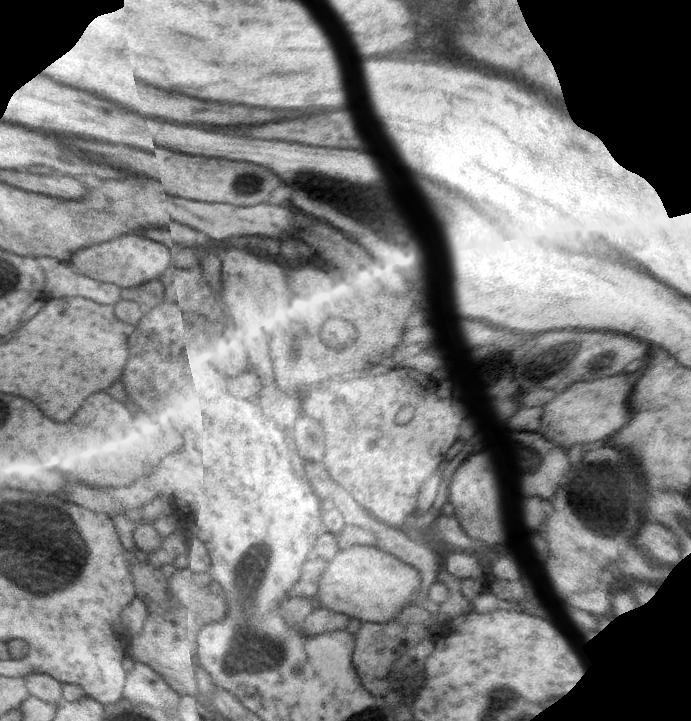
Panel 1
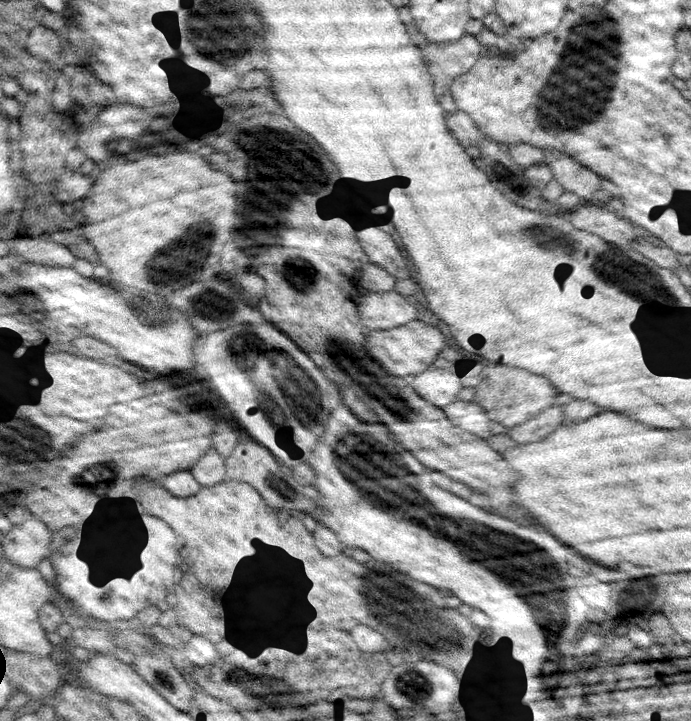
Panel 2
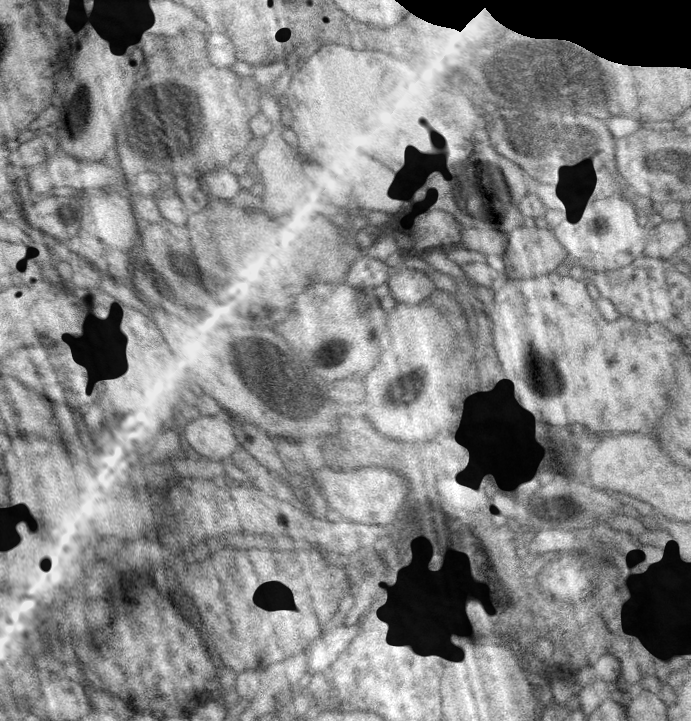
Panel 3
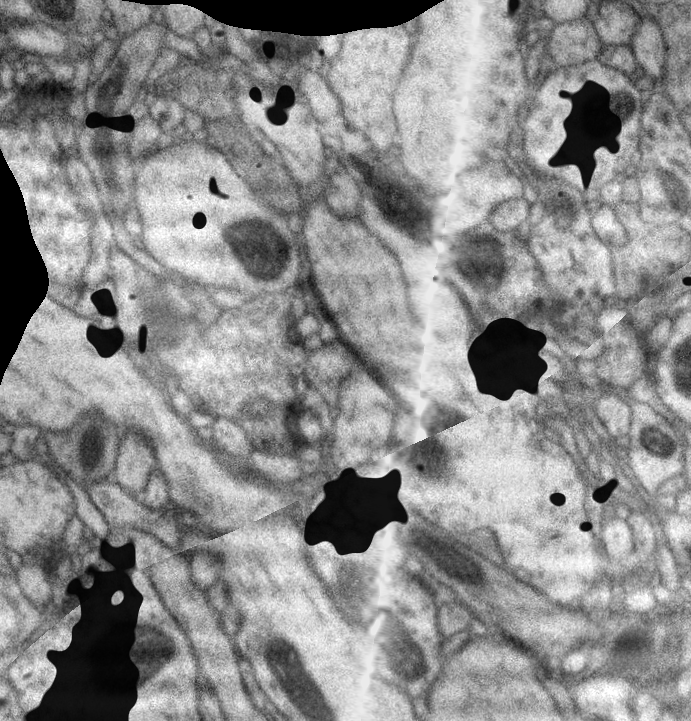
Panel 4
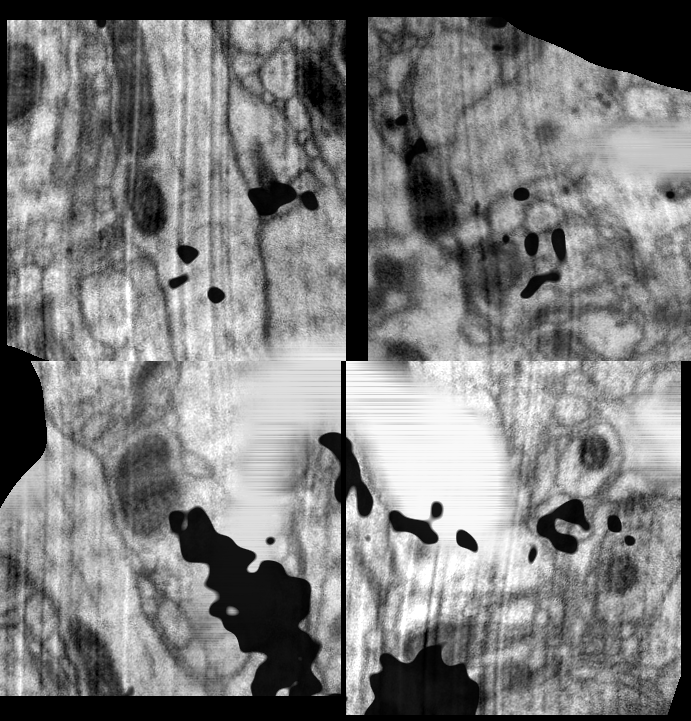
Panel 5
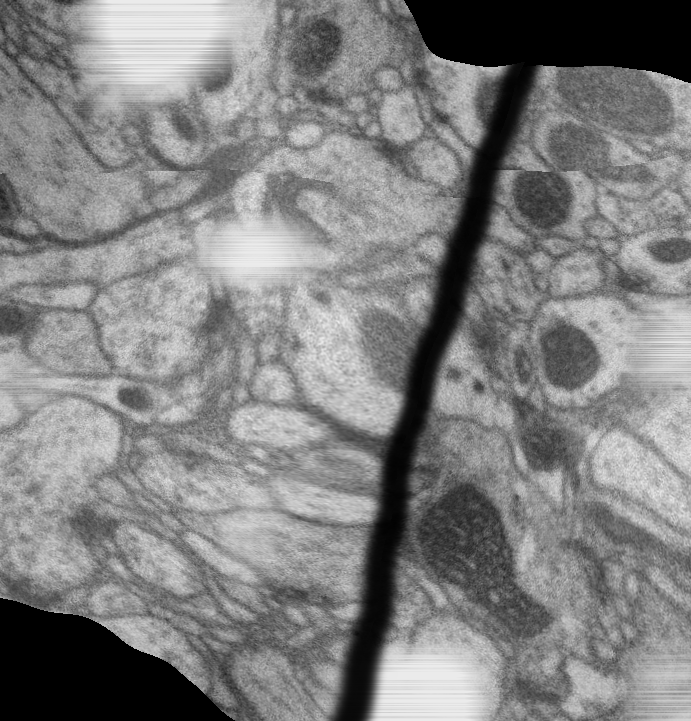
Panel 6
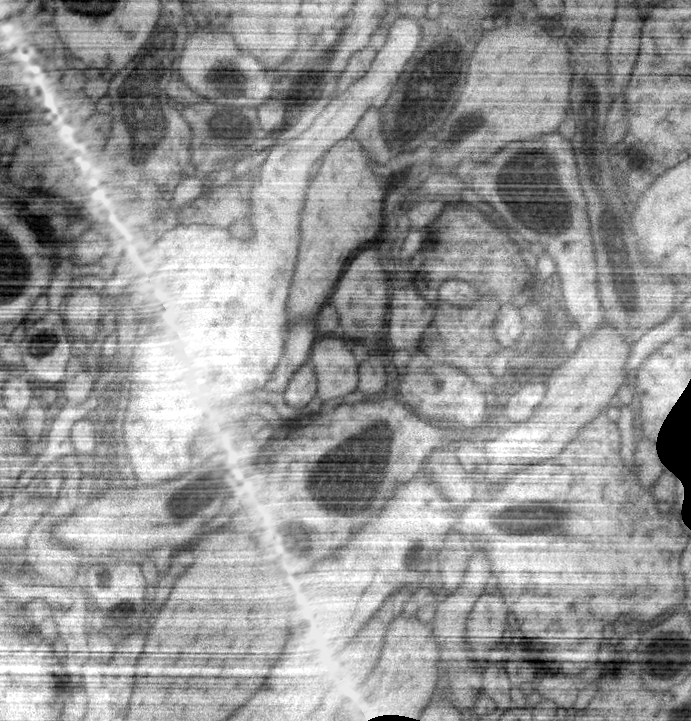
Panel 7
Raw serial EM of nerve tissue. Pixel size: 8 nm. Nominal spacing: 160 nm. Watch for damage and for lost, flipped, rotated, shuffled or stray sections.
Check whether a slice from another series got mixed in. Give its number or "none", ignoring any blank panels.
1

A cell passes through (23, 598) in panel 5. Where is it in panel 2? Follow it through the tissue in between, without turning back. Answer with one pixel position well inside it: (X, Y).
(446, 62)

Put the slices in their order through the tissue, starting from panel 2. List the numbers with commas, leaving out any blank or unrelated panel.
2, 5, 4, 7, 6, 3

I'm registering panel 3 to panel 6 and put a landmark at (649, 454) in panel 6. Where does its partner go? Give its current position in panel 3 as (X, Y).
(635, 455)

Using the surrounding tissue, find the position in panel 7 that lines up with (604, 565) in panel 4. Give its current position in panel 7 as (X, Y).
(101, 458)

